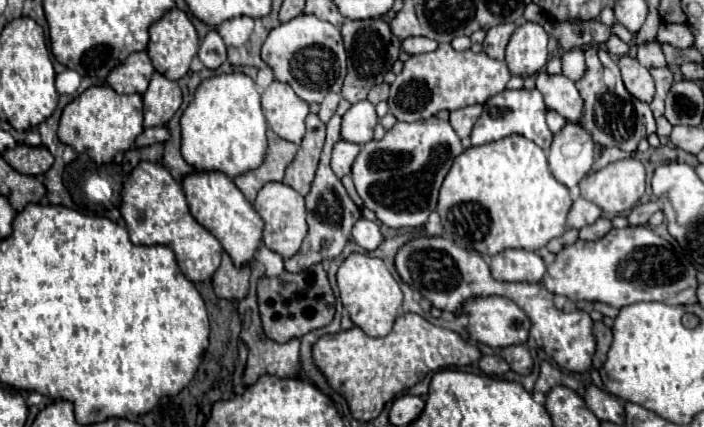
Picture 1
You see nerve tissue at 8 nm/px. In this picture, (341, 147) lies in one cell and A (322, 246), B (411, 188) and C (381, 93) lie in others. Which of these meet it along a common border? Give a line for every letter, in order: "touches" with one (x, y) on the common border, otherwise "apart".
A: touches (330, 160)
B: touches (355, 159)
C: apart

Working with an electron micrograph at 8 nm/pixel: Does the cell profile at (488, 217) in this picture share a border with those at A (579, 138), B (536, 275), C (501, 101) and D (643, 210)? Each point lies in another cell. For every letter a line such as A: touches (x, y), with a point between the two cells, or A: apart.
A: touches (552, 173)
B: touches (513, 248)
C: touches (511, 135)
D: apart

